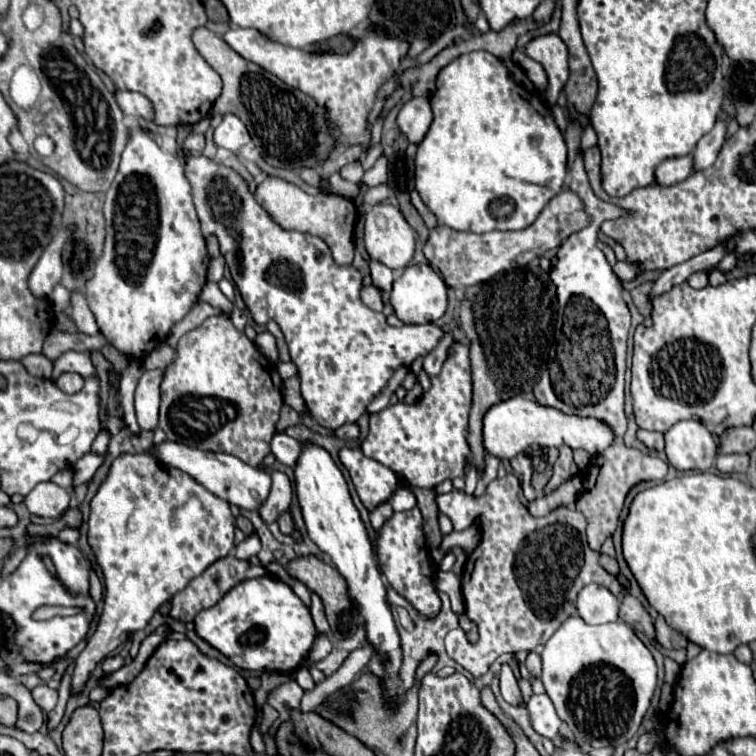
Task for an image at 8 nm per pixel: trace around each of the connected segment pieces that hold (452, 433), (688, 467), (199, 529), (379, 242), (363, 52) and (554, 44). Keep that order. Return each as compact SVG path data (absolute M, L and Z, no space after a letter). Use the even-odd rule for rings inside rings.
M454 341L454 351L446 357L442 371L430 377L430 389L422 393L422 397L414 405L388 405L380 413L370 417L370 431L362 441L360 449L366 457L374 457L382 465L390 467L402 479L406 479L414 487L436 487L444 479L454 479L466 475L466 465L472 461L472 451L468 447L468 413L472 407L472 379L470 379L470 359L468 345L462 341Z
M696 419L676 423L666 435L666 455L678 471L708 471L716 459L712 433Z
M124 453L112 461L106 479L90 501L88 545L104 573L106 593L98 627L76 659L72 691L80 691L96 663L122 645L130 633L144 629L164 601L170 601L190 579L198 577L214 561L230 553L234 547L234 515L228 501L208 493L208 489L196 483L188 473L154 461L154 455L150 453Z
M380 203L366 213L364 243L370 259L396 271L412 261L416 233L398 207Z
M230 27L222 39L244 59L268 69L272 75L280 77L286 85L296 87L328 109L328 119L332 121L332 131L340 137L340 145L354 145L360 143L368 147L370 133L366 129L368 111L374 105L378 89L384 85L388 77L400 67L400 57L406 55L408 43L400 39L384 37L384 33L376 33L372 27L366 31L364 41L358 41L354 51L346 55L312 55L302 49L286 47L282 43L270 41L260 35L256 29L240 29Z
M548 33L534 37L526 47L524 55L538 61L548 75L548 89L544 99L548 105L554 105L558 93L562 91L564 83L568 81L568 47L560 39L558 33Z

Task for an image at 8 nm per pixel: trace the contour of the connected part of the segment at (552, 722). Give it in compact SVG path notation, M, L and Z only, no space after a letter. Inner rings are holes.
M532 695L530 701L526 703L528 711L530 711L530 719L532 719L532 727L548 737L548 739L556 739L558 735L558 729L562 725L560 717L556 715L556 709L550 701L548 695Z

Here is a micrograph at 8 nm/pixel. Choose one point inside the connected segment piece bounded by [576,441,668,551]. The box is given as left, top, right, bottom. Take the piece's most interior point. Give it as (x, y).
(619, 468)

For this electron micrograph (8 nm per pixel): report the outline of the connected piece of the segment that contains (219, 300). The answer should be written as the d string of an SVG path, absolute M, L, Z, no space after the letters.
M206 283L204 289L202 289L202 295L200 295L200 301L206 301L210 303L212 307L224 311L224 313L232 313L232 301L218 289L216 283Z

